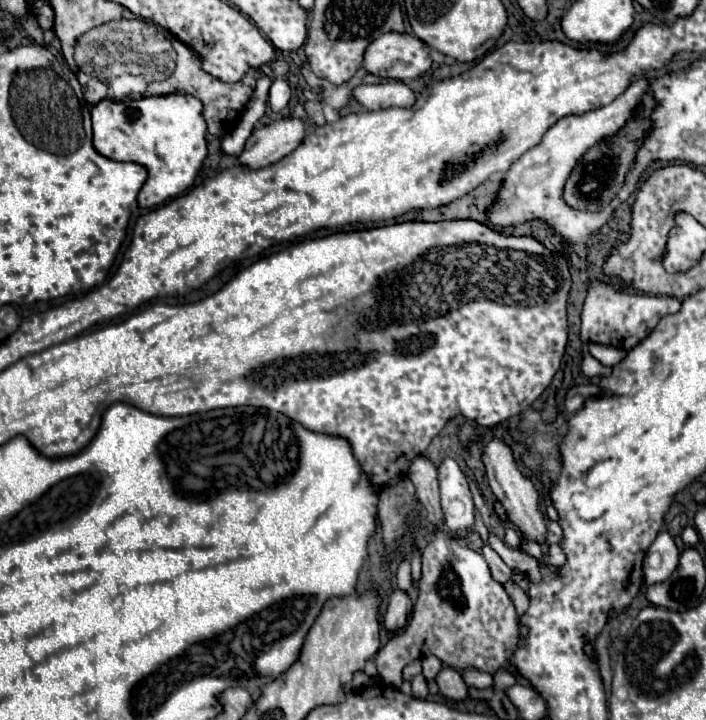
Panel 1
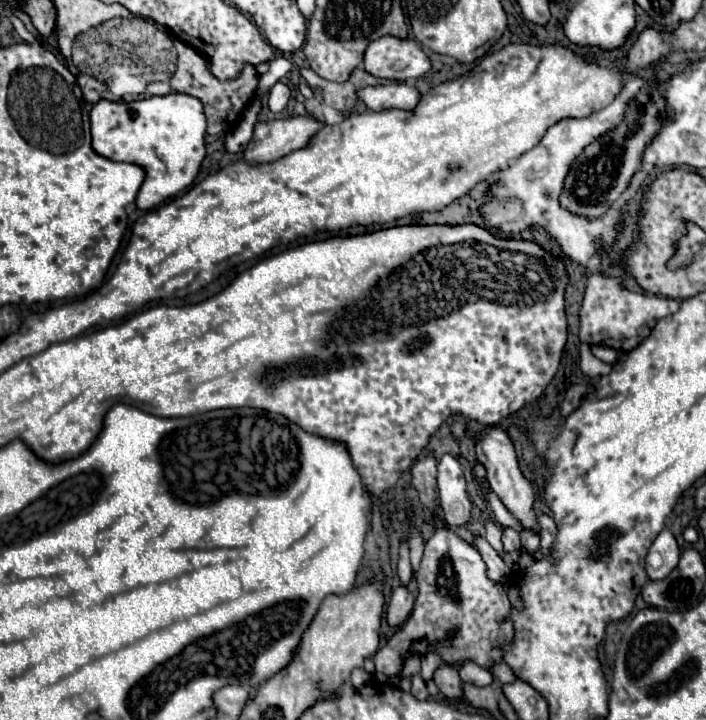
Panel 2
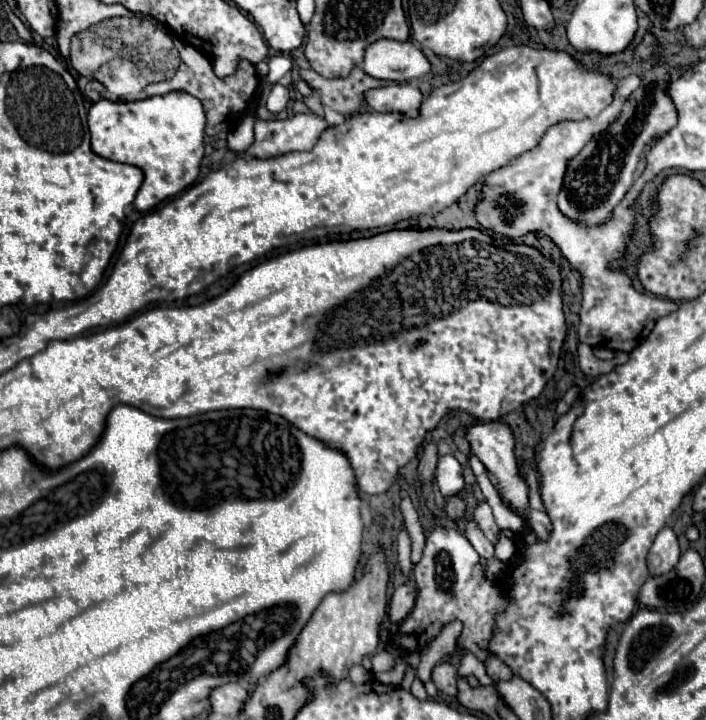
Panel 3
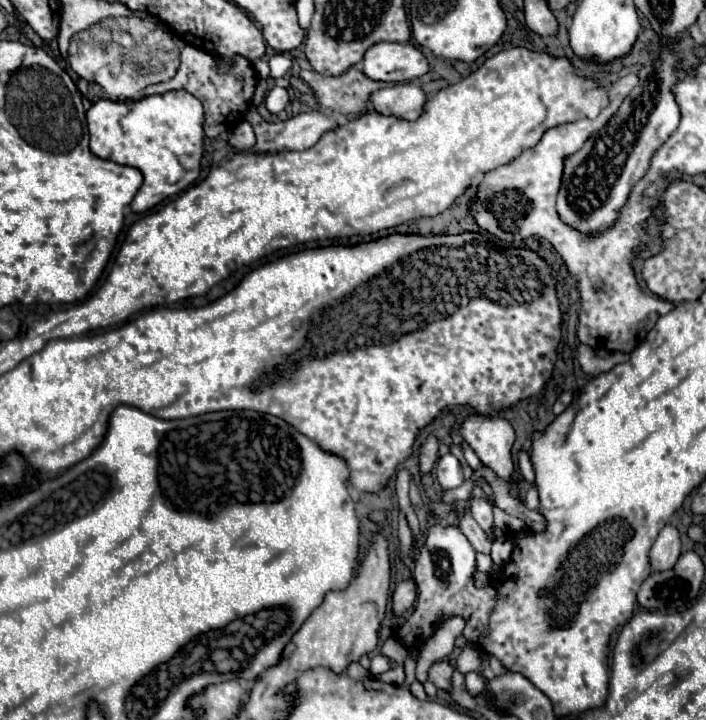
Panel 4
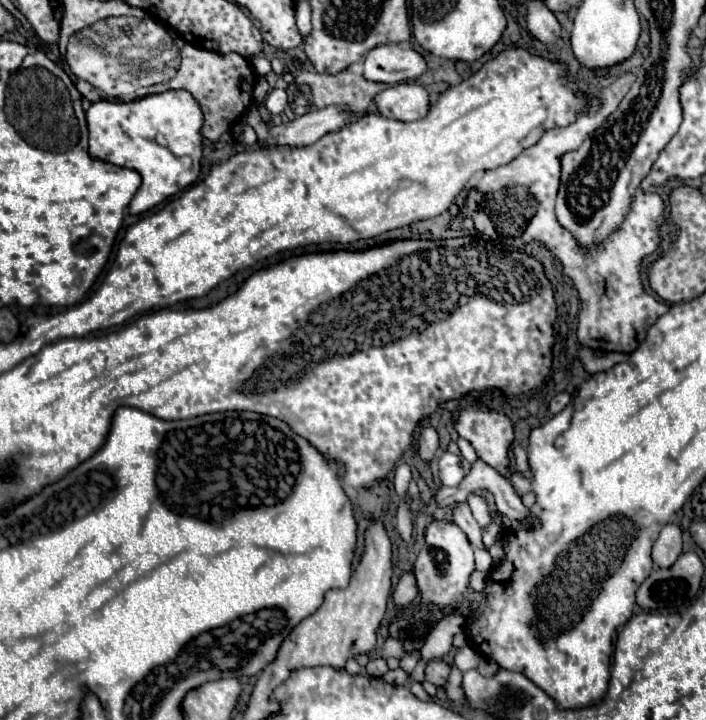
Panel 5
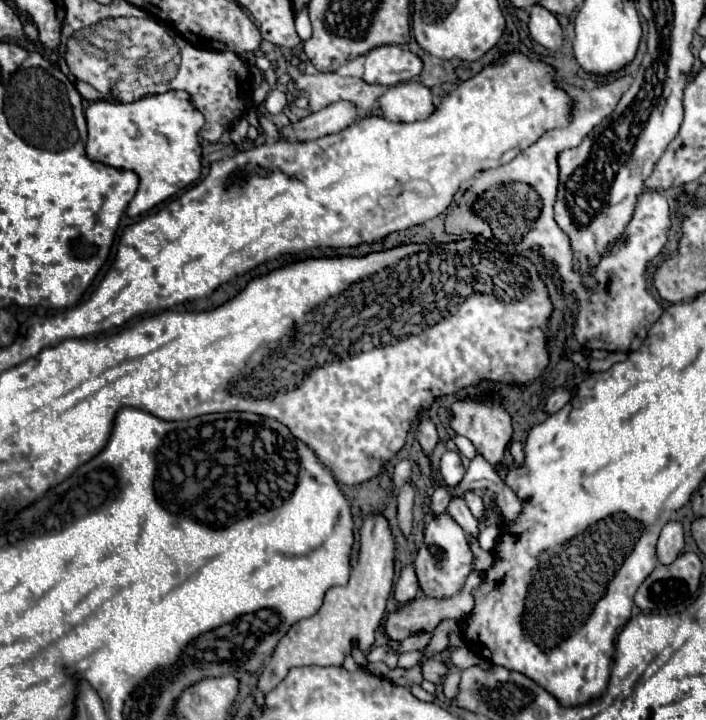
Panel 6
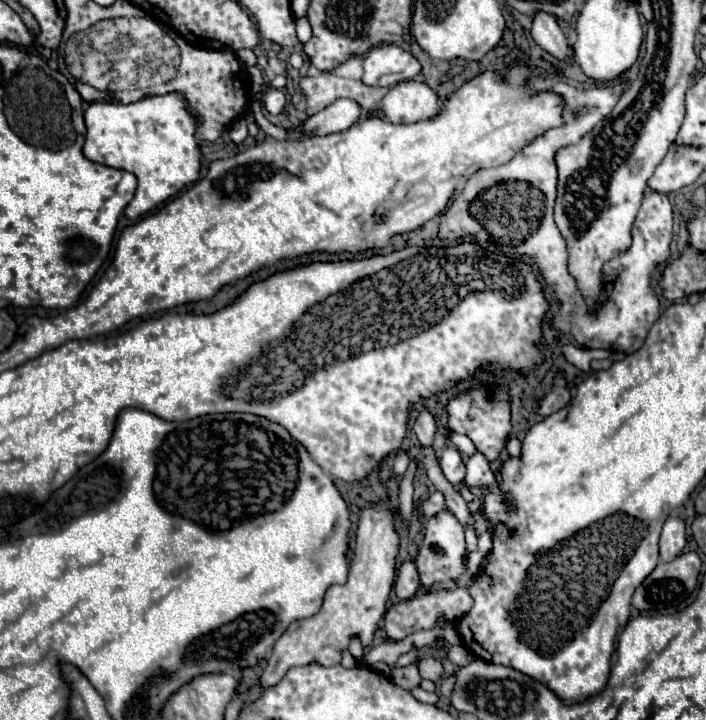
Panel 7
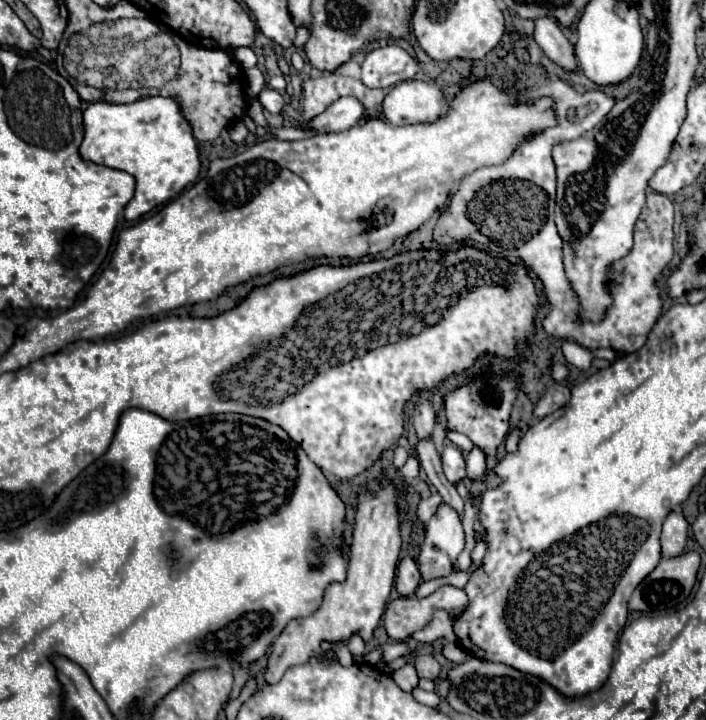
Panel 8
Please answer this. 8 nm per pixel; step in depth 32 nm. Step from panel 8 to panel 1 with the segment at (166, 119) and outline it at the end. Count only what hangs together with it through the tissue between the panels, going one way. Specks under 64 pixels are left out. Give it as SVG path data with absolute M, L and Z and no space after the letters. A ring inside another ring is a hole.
M172 94L172 96L150 96L140 100L126 100L126 102L112 102L102 100L91 109L93 130L93 146L106 158L118 162L136 162L146 166L148 180L138 194L138 204L142 208L154 208L170 198L180 196L186 192L206 158L206 124L202 118L202 104L194 96L186 94Z

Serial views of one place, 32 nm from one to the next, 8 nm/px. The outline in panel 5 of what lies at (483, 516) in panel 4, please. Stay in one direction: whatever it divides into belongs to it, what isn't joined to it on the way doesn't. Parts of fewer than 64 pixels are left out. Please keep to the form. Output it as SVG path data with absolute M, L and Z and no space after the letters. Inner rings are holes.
M470 494L470 496L468 496L468 506L470 506L476 522L478 522L482 528L488 528L490 522L492 522L492 516L490 516L490 508L488 508L486 500L480 498L480 496L476 496L476 494Z

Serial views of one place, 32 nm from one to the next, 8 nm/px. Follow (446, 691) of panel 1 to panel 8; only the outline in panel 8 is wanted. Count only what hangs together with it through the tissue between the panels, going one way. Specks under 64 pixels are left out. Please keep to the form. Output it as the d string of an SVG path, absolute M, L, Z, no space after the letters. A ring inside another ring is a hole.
M414 656L412 664L416 666L418 676L420 678L428 678L428 680L438 680L440 670L442 670L442 666L438 664L438 660L432 658L432 656Z

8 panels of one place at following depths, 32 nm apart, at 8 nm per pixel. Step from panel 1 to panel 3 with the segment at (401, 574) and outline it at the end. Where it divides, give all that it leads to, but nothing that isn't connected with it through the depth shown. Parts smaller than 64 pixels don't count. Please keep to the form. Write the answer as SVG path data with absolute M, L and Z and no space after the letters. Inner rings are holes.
M402 530L400 536L398 536L398 566L400 566L400 572L404 578L410 576L412 572L412 562L410 562L410 538L408 538L408 532Z

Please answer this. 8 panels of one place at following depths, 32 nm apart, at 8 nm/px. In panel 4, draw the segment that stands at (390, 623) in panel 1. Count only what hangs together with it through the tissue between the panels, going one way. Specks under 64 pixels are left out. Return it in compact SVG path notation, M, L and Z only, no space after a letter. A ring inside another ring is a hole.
M404 580L396 586L392 594L392 612L396 618L402 618L416 602L416 584L414 580Z

